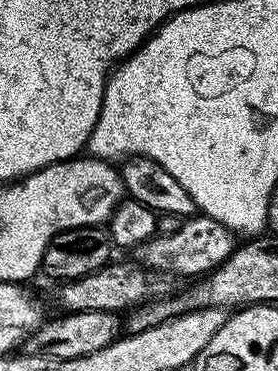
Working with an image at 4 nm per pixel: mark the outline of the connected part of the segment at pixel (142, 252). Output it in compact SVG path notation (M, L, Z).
M193 215L182 221L178 231L173 231L169 234L159 234L151 237L146 243L137 245L134 250L134 257L139 264L146 269L152 270L154 273L162 273L172 279L177 279L176 277L199 279L214 272L222 263L226 263L226 259L230 259L230 255L235 251L237 244L237 234L233 233L232 230L222 223L218 223L218 219L203 215Z

